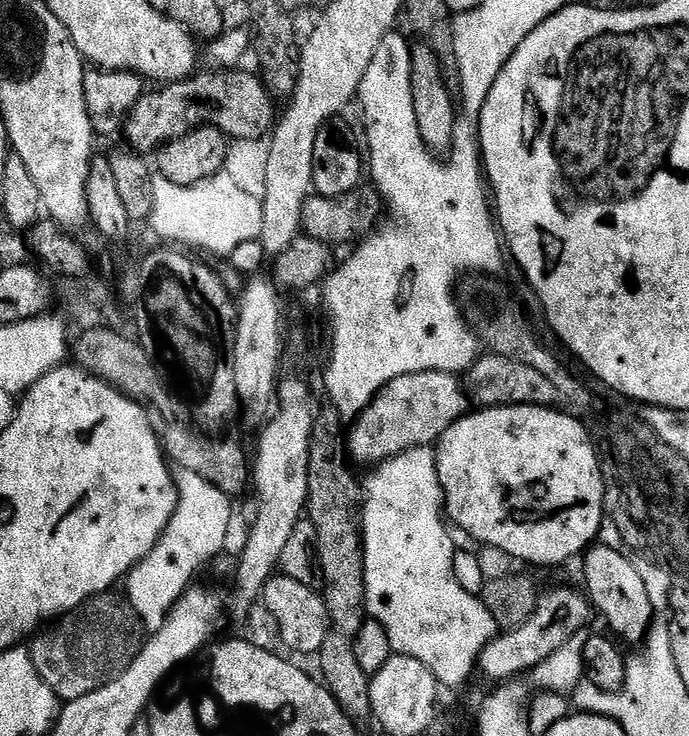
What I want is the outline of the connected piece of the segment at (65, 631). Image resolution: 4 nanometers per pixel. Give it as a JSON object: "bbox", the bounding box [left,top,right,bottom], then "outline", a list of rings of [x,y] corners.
{"bbox":[31,594,146,702],"outline":[[[116,594],[93,596],[84,604],[79,604],[74,611],[59,617],[51,626],[45,627],[31,641],[32,661],[38,674],[42,678],[42,682],[46,682],[46,686],[50,686],[50,690],[54,690],[54,694],[59,696],[61,701],[67,702],[89,696],[94,694],[94,690],[114,682],[114,678],[121,676],[132,665],[134,658],[140,652],[146,639],[144,624],[138,618],[135,610],[130,607],[127,599],[120,597],[119,600],[118,597],[112,595]]]}

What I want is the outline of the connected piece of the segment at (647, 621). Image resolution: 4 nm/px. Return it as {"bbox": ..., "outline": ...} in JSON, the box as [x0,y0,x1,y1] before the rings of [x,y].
{"bbox":[582,543,654,645],"outline":[[[593,543],[582,556],[585,584],[583,587],[586,589],[586,595],[591,607],[600,611],[601,618],[613,628],[611,631],[625,645],[639,645],[647,637],[648,627],[652,625],[654,613],[650,606],[650,594],[646,594],[646,585],[642,583],[638,570],[634,570],[632,556],[623,556],[618,549],[600,543]]]}

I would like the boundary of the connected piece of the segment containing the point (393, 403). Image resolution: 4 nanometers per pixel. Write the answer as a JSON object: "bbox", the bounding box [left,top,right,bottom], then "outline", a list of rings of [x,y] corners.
{"bbox":[346,372,470,466],"outline":[[[419,372],[418,374],[406,374],[402,378],[394,378],[381,392],[377,392],[370,406],[366,406],[363,412],[351,421],[346,436],[346,452],[353,456],[360,464],[375,466],[395,456],[402,456],[412,448],[432,446],[439,441],[441,434],[450,425],[459,420],[469,411],[470,401],[464,390],[463,383],[450,372]]]}

